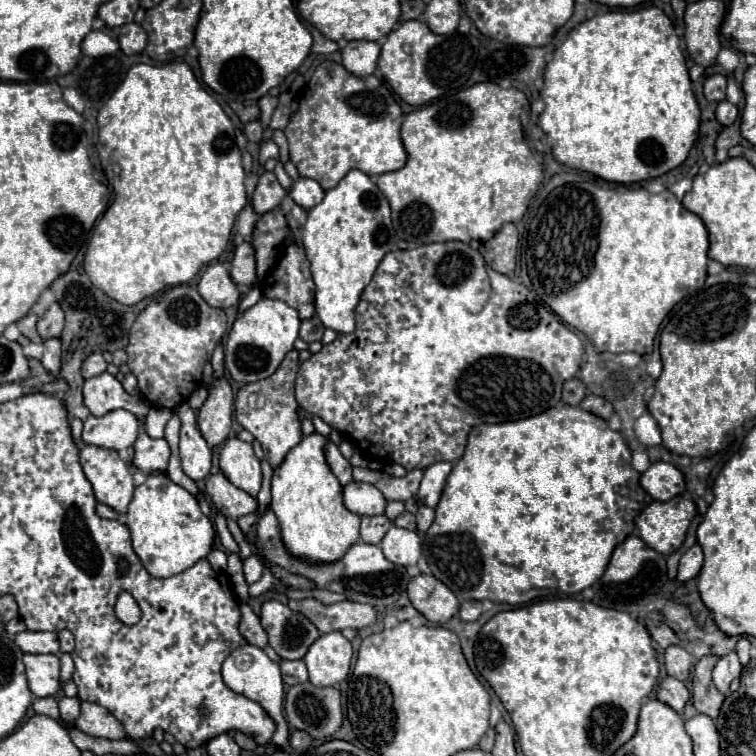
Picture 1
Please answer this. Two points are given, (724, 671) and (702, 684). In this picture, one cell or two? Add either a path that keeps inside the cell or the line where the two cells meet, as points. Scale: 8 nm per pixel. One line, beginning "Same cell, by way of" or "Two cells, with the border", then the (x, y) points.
Two cells, with the border (720, 657), (720, 660), (715, 664), (715, 667), (713, 668), (712, 679), (713, 684), (715, 684), (715, 686), (717, 687), (717, 690), (726, 695)

